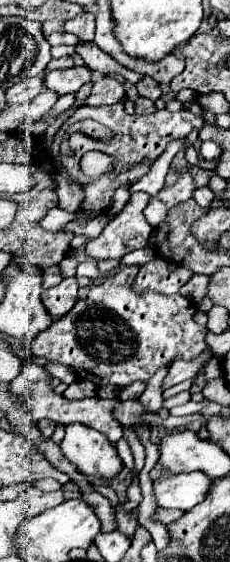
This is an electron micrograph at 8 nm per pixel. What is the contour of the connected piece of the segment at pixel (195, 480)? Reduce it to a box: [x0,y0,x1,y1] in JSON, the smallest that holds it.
[154,471,212,511]

